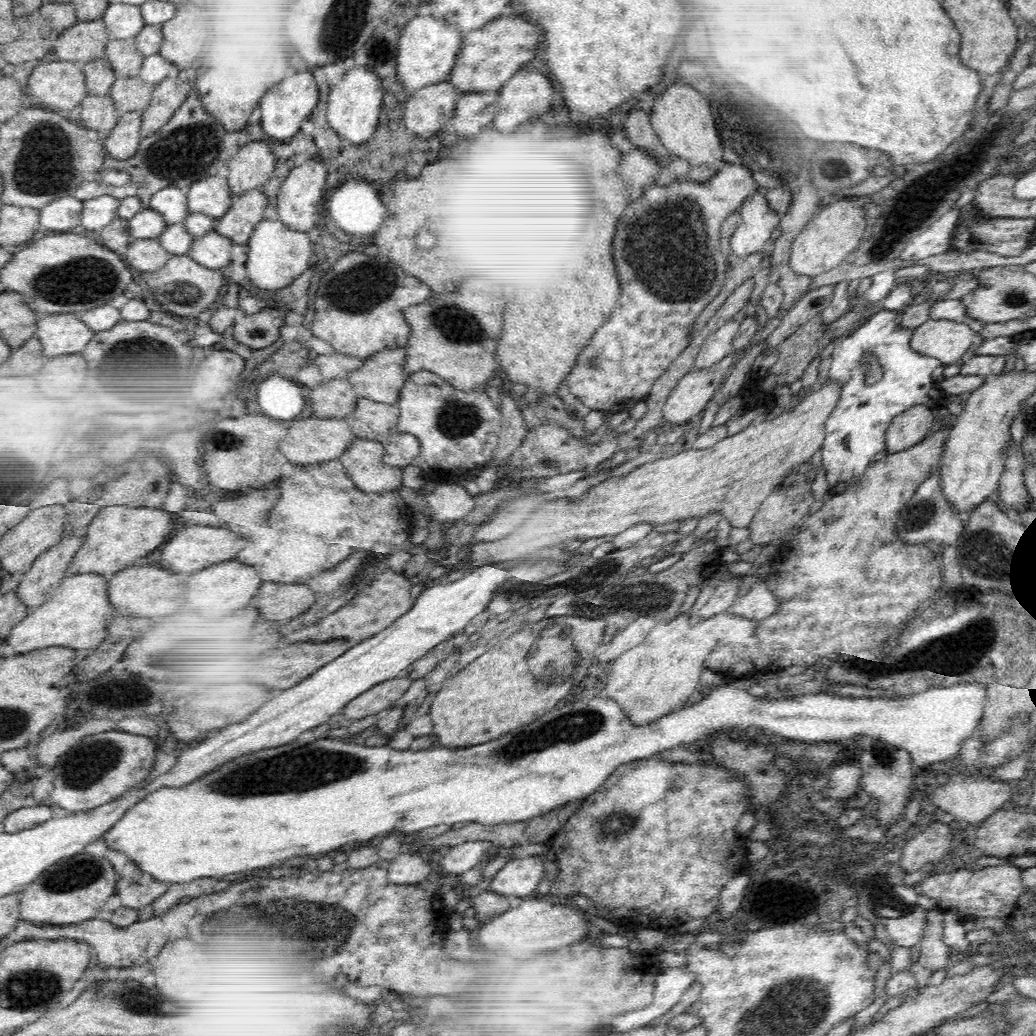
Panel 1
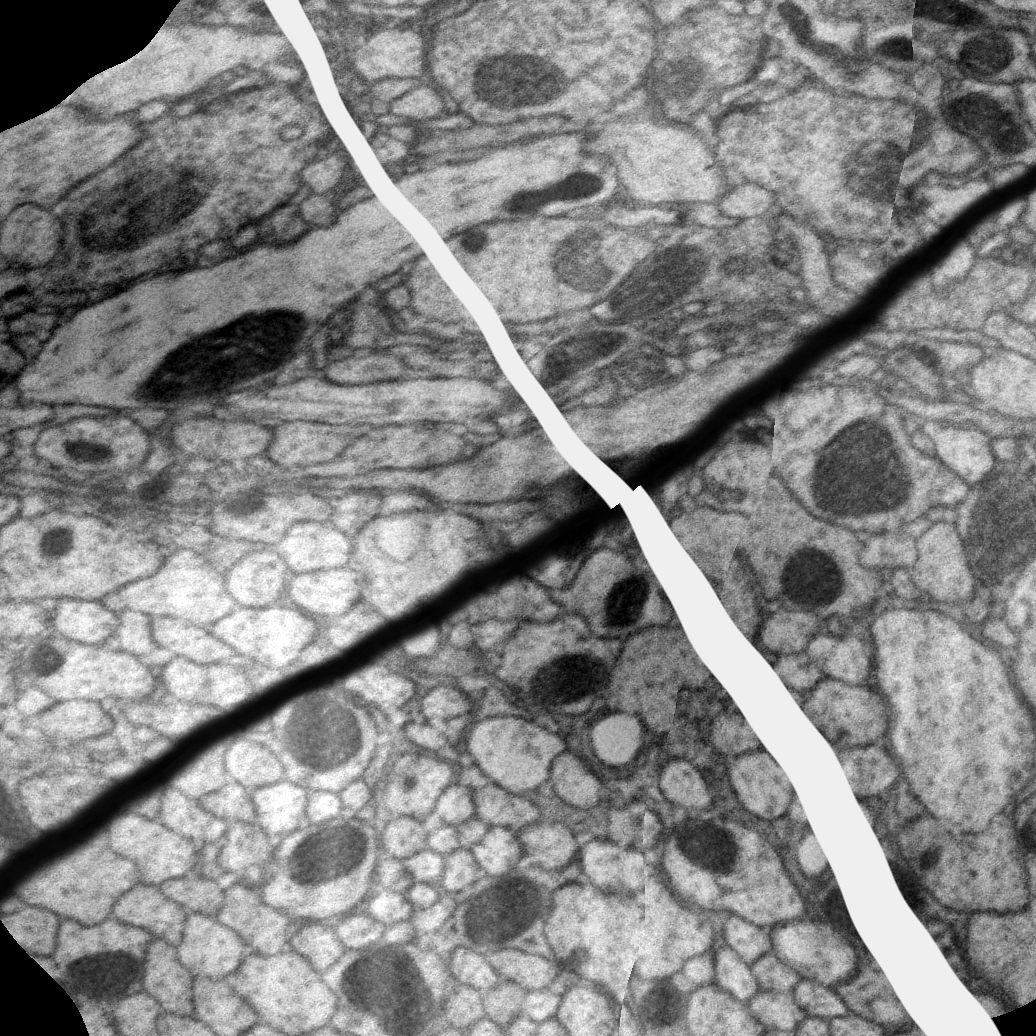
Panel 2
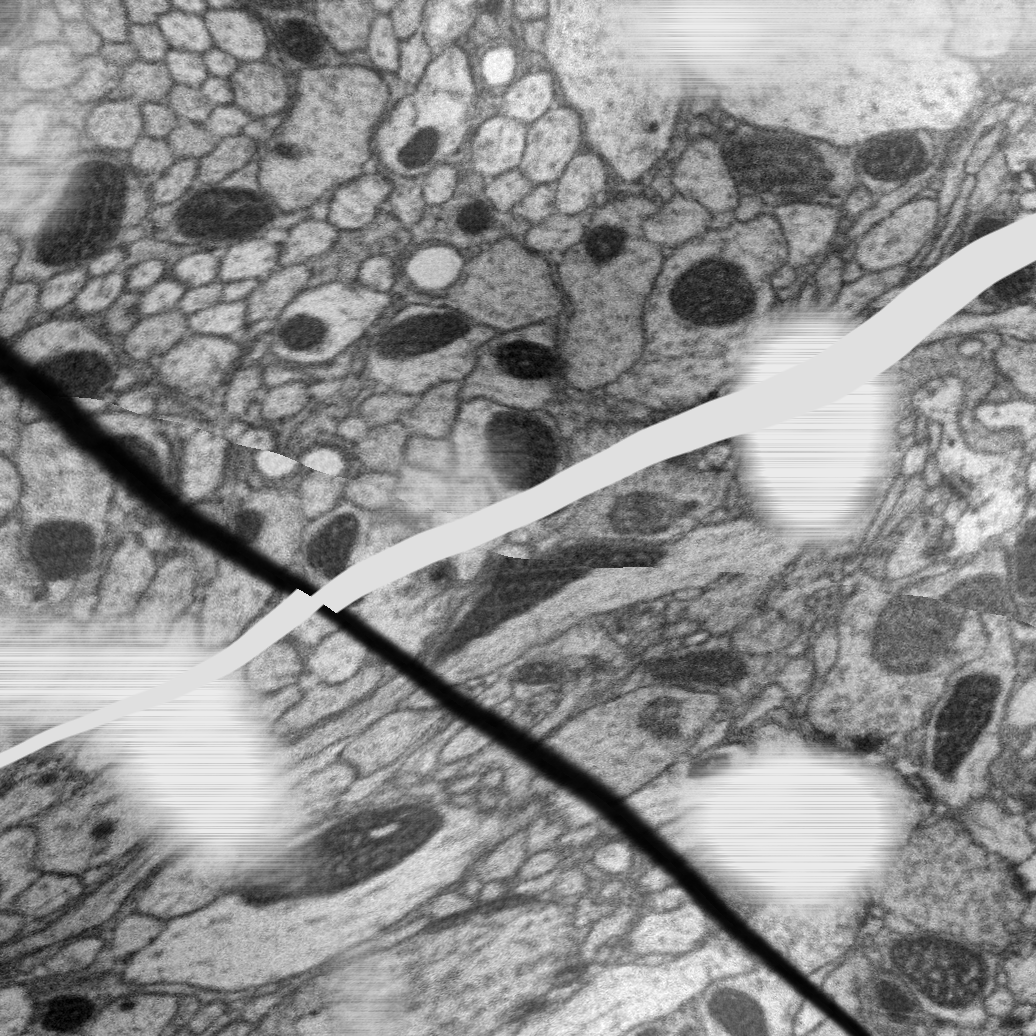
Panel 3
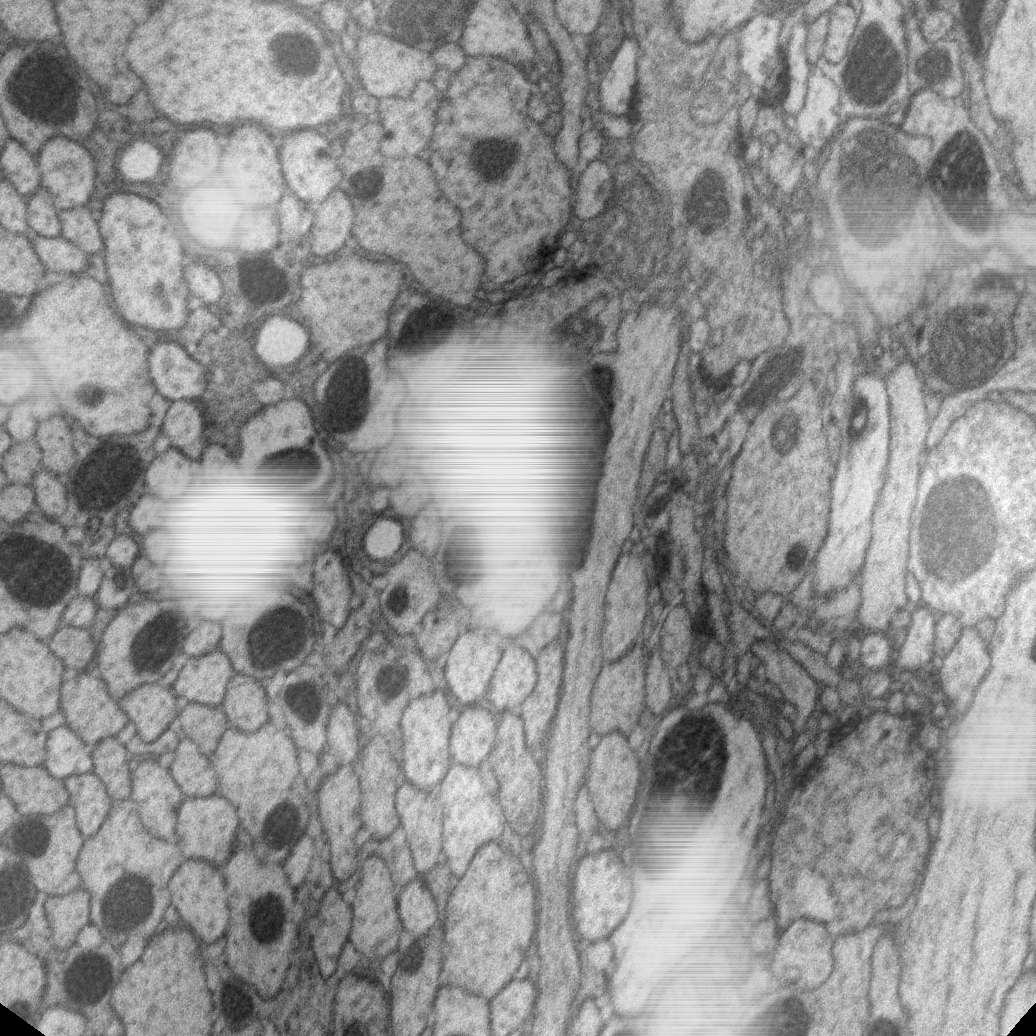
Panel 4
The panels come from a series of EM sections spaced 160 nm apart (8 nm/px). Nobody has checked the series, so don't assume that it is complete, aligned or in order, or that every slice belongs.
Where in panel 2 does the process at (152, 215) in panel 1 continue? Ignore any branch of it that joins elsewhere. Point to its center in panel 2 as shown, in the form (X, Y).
(425, 867)

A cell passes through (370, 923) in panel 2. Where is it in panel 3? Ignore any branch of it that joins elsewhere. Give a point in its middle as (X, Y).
(60, 290)

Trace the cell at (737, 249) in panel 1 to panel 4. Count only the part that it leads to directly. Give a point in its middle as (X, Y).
(493, 28)

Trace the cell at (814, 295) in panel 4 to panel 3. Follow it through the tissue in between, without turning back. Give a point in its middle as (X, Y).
(797, 676)

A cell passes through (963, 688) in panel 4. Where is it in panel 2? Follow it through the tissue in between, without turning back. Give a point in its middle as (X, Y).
(396, 52)

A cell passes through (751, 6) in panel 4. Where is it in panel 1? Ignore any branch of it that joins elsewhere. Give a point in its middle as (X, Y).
(948, 341)

